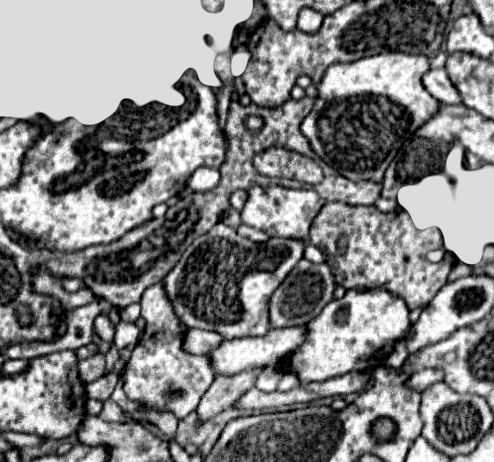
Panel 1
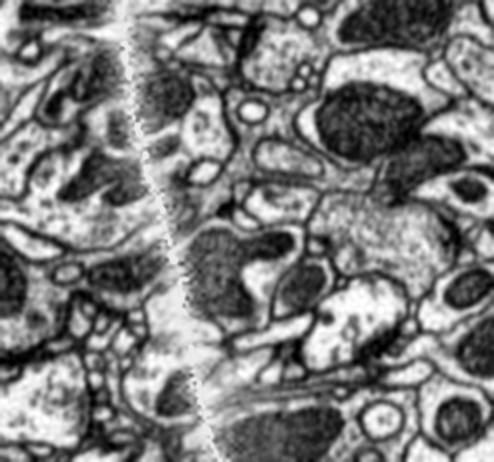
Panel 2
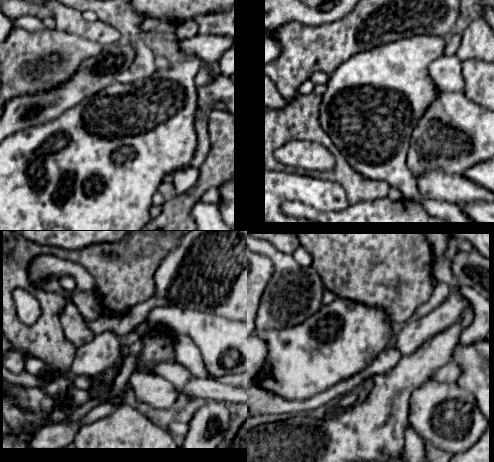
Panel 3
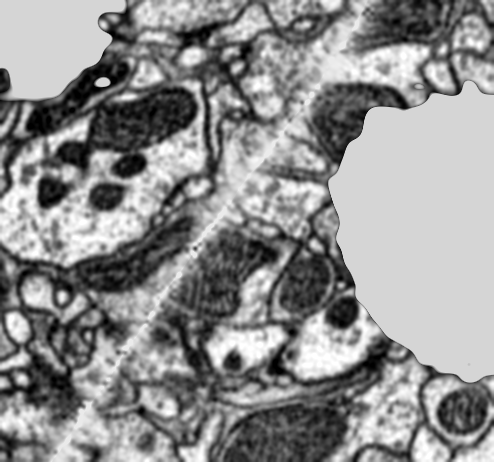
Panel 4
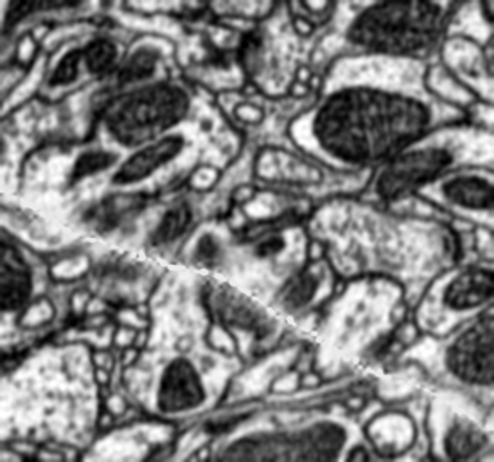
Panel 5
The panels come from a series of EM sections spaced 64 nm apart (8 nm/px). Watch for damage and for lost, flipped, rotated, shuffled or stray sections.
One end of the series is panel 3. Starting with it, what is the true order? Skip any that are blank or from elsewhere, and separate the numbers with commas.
3, 4, 1, 2, 5

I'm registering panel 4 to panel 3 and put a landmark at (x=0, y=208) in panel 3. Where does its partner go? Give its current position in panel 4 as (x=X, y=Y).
(x=8, y=217)

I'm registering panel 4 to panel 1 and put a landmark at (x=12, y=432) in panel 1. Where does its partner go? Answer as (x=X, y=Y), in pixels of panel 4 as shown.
(x=7, y=440)

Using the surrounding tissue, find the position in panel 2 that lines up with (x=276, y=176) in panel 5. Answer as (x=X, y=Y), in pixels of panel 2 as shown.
(x=280, y=170)

